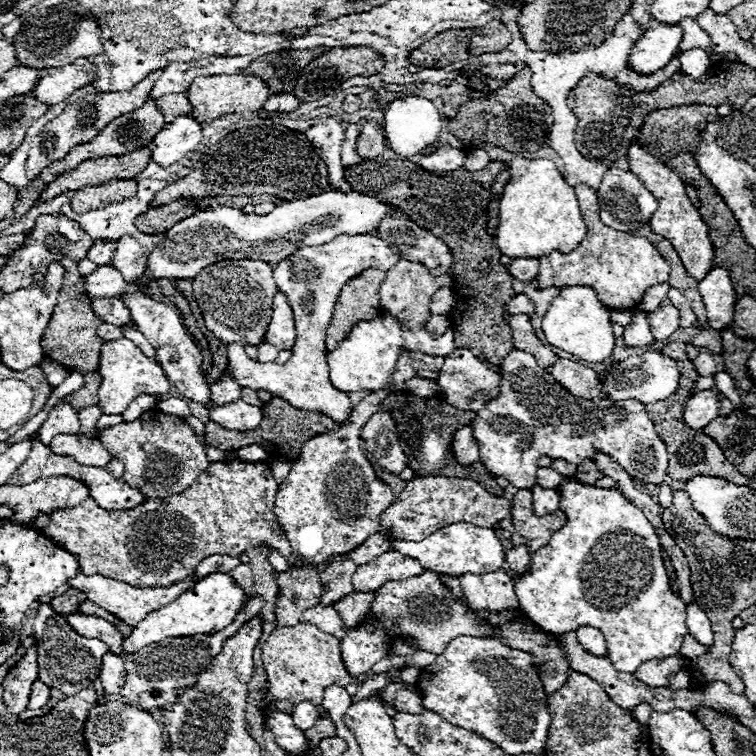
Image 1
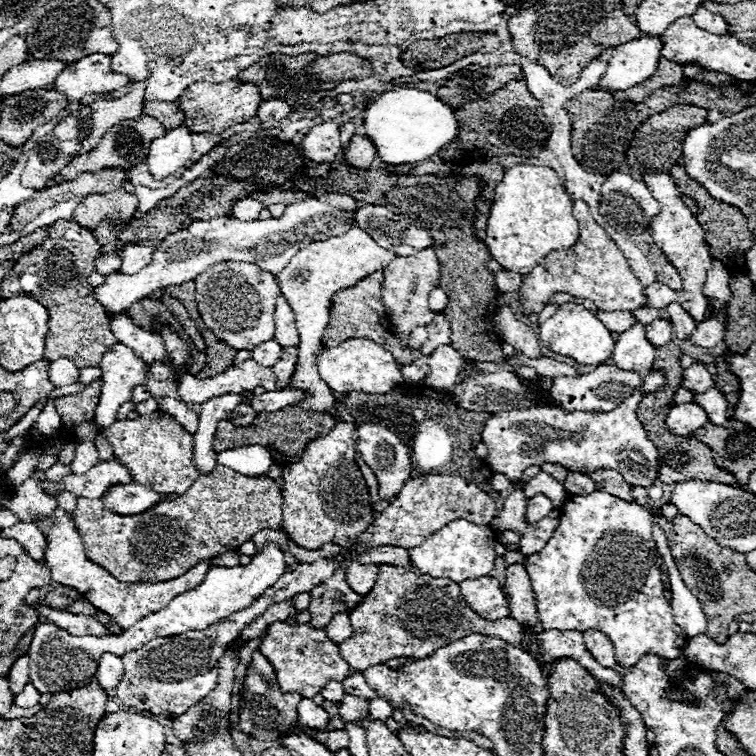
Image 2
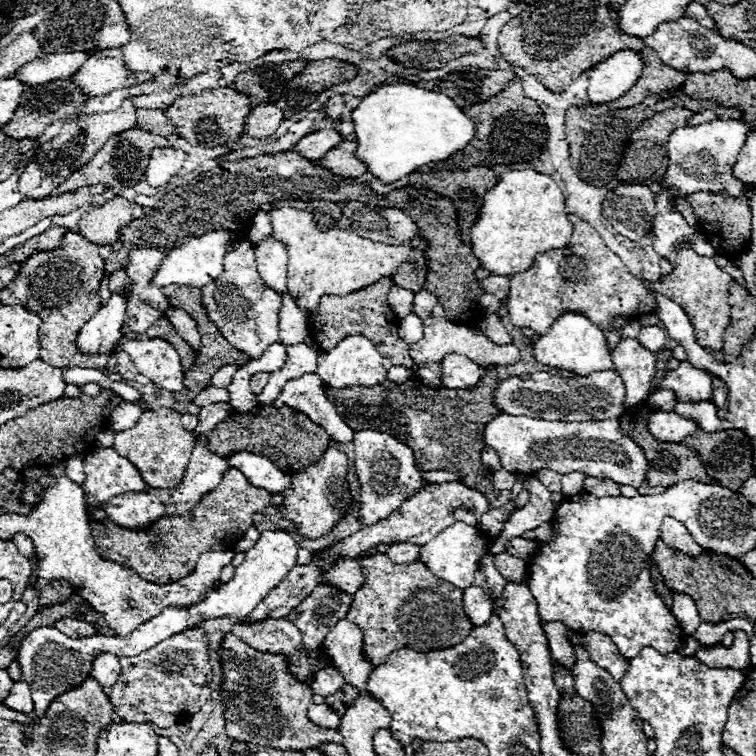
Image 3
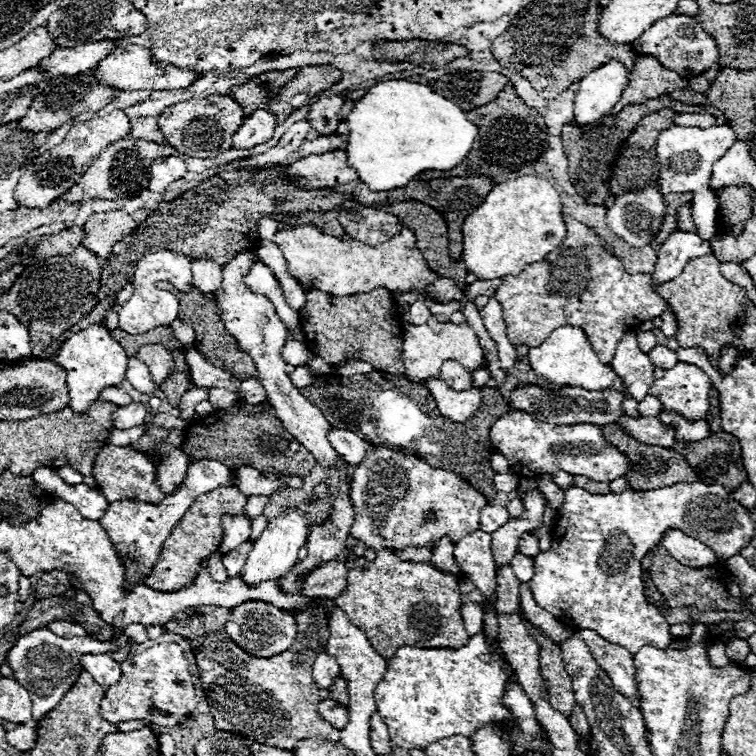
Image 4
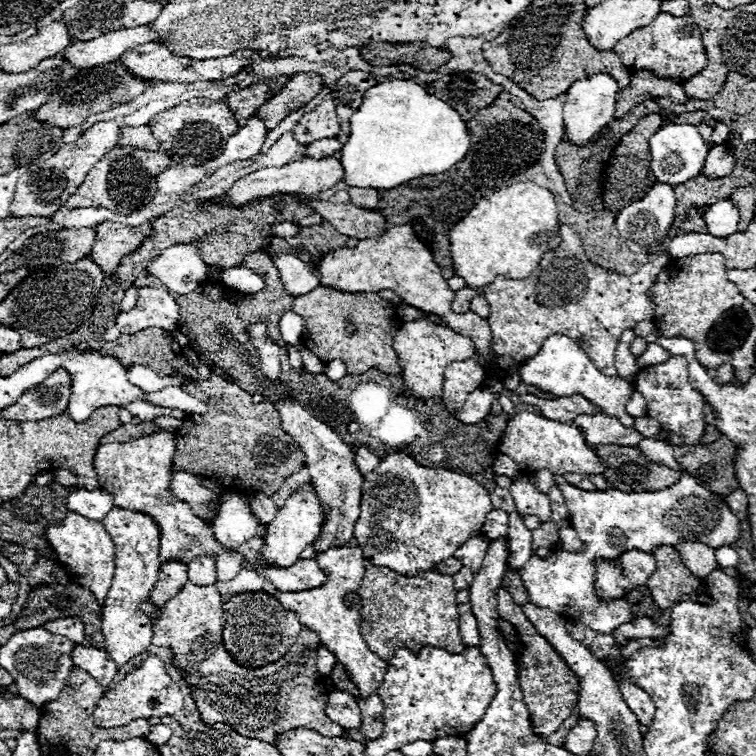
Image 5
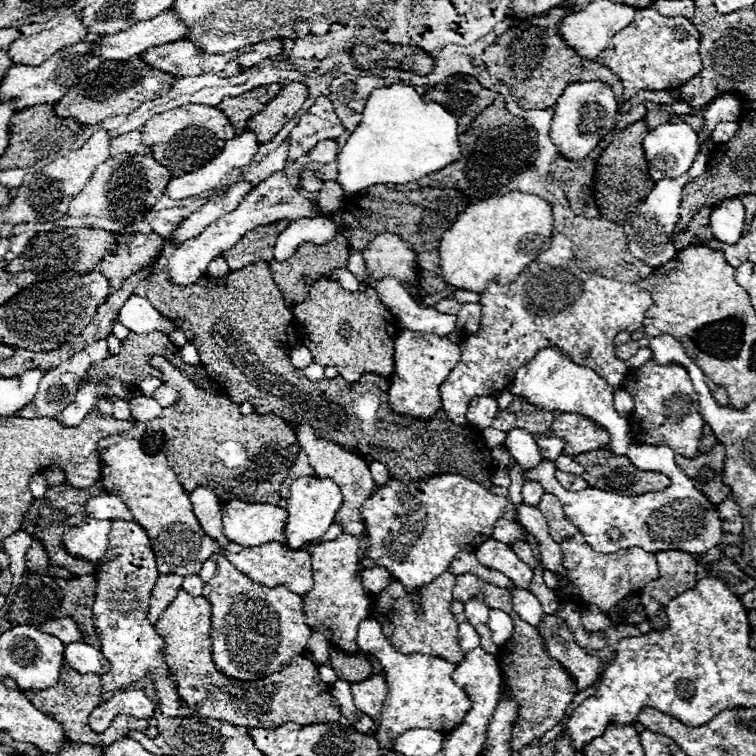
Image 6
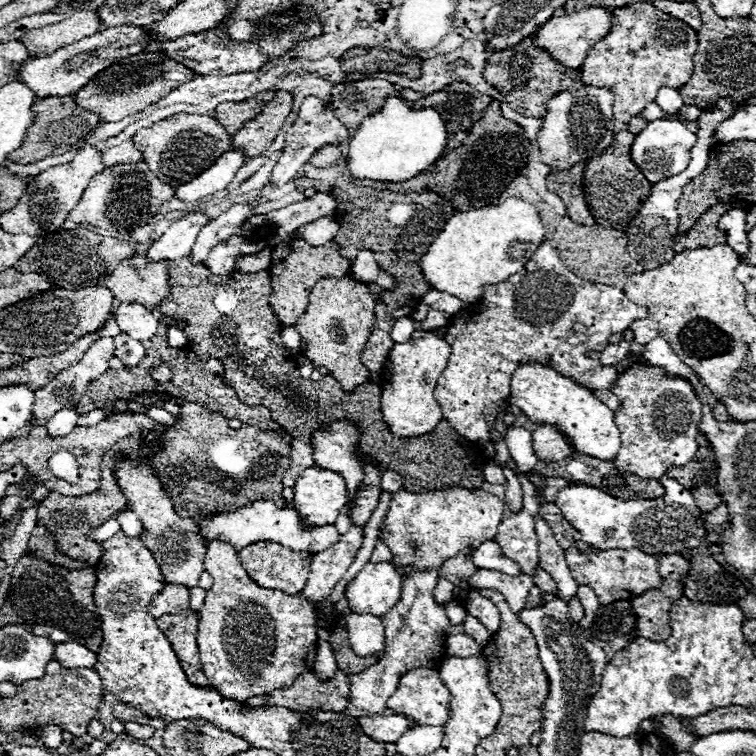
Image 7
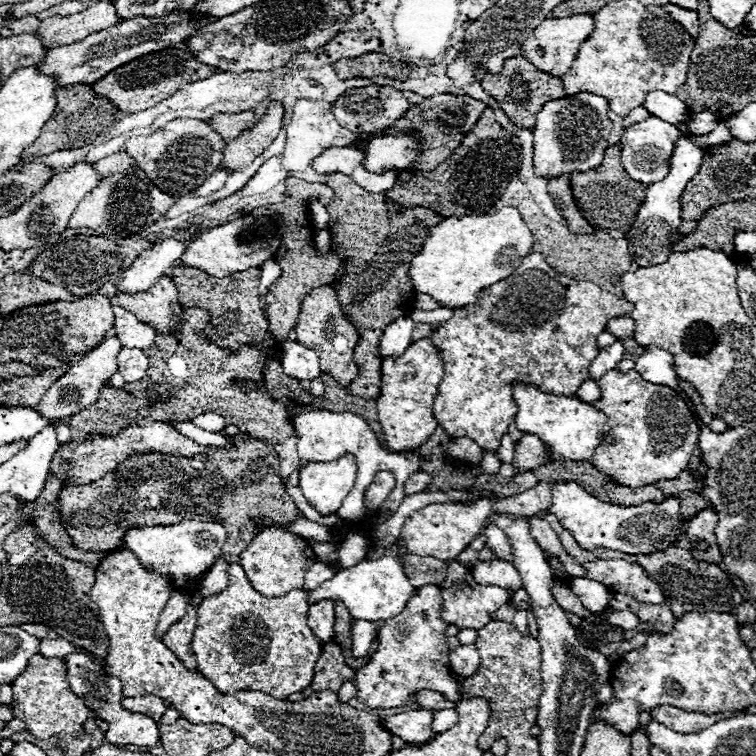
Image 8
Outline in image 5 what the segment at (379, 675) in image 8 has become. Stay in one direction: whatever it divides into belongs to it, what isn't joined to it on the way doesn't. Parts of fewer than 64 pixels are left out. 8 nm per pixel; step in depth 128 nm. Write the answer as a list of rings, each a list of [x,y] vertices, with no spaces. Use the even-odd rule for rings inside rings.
[[[396,452],[382,458],[378,466],[364,476],[360,518],[354,526],[354,538],[370,564],[388,566],[394,572],[404,572],[406,576],[412,576],[412,572],[432,570],[434,564],[450,558],[452,552],[460,544],[464,544],[464,540],[482,534],[482,526],[490,510],[490,494],[470,476],[444,468],[426,468],[404,452]],[[372,694],[368,700],[358,700],[358,708],[362,712],[362,734],[366,740],[376,740],[382,736],[384,720],[382,720],[382,700],[378,694]]]

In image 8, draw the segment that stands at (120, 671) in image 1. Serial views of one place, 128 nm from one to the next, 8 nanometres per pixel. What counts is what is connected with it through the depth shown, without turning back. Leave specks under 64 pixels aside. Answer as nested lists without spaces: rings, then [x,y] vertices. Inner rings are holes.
[[[48,638],[40,640],[40,654],[46,656],[46,658],[64,660],[72,652],[76,652],[76,646],[68,640],[62,640],[62,638],[58,638],[58,640],[48,640]]]

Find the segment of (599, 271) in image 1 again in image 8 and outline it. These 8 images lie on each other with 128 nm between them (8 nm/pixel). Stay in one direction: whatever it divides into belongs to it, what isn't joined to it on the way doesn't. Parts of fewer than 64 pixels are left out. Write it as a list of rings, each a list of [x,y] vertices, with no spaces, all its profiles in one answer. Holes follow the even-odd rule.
[[[540,252],[528,254],[508,278],[484,288],[478,294],[478,304],[456,308],[454,316],[432,334],[432,340],[436,340],[444,356],[444,378],[432,406],[438,424],[454,438],[466,436],[476,440],[484,450],[496,452],[516,412],[512,384],[540,384],[544,392],[560,394],[578,392],[580,384],[590,380],[588,368],[600,352],[598,336],[606,330],[608,320],[632,314],[632,310],[634,306],[626,298],[618,298],[592,282],[566,278],[556,272]]]

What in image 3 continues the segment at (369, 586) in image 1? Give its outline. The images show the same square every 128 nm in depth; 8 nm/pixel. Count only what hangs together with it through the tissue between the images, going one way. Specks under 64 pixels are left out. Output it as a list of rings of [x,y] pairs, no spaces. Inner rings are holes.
[[[342,560],[336,568],[328,570],[328,574],[322,576],[322,582],[324,580],[328,580],[328,584],[336,588],[344,588],[344,592],[356,592],[358,588],[362,588],[366,576],[358,560]]]

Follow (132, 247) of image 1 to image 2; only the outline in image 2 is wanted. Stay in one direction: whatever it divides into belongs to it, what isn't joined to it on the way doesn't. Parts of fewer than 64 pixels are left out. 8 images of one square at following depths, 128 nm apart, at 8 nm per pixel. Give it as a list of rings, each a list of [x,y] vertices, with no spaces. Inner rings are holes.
[[[128,244],[128,246],[120,252],[120,256],[122,256],[120,272],[124,272],[124,274],[140,272],[144,266],[150,264],[150,260],[152,260],[152,252],[154,252],[154,248],[150,248],[150,246]]]

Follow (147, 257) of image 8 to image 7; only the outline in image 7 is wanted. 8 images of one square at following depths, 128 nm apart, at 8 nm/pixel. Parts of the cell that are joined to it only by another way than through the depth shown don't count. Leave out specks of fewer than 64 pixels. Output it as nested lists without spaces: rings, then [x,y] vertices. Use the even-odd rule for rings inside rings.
[[[192,212],[174,222],[150,248],[150,260],[178,260],[192,252],[192,246],[200,230],[208,224],[208,216],[202,212]]]

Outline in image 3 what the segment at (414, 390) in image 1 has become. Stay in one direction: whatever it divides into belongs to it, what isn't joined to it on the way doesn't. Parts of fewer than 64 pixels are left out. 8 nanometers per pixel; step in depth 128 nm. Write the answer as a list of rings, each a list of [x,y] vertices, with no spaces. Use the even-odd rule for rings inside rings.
[[[409,314],[398,322],[398,334],[407,344],[416,343],[424,336],[422,320],[416,314]],[[450,354],[440,360],[442,370],[442,386],[446,388],[470,388],[472,384],[478,384],[484,368],[476,366],[476,362],[468,360],[466,356]]]

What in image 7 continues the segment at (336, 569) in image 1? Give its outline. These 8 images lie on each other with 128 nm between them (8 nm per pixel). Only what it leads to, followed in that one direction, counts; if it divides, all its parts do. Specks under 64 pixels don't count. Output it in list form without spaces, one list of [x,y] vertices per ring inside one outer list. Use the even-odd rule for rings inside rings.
[[[192,608],[180,610],[174,614],[164,614],[156,620],[156,626],[164,636],[168,636],[180,666],[184,668],[184,674],[188,680],[196,686],[210,686],[210,680],[206,678],[200,662],[200,650],[198,650],[198,624],[200,624],[200,614],[194,612]],[[338,670],[336,676],[328,682],[324,680],[318,680],[312,672],[302,672],[292,686],[288,688],[278,688],[278,690],[272,690],[272,694],[266,694],[266,696],[252,696],[248,698],[242,706],[248,710],[248,708],[260,708],[260,706],[282,706],[282,708],[288,708],[288,710],[298,710],[298,712],[306,712],[306,710],[312,710],[312,712],[318,712],[318,710],[332,710],[332,712],[344,712],[344,708],[348,706],[348,694],[350,694],[350,682],[348,682],[348,676]]]

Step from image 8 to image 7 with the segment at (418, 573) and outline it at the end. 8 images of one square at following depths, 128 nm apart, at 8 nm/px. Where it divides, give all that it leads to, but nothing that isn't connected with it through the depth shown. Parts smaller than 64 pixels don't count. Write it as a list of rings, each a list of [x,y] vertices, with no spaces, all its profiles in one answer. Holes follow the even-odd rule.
[[[380,540],[376,543],[374,548],[374,552],[370,558],[370,562],[378,563],[378,562],[391,562],[392,561],[392,553],[390,549],[384,545]],[[454,556],[442,564],[440,578],[446,578],[452,584],[458,584],[458,582],[466,582],[470,576],[474,576],[476,570],[478,568],[474,566],[474,562],[468,556]]]

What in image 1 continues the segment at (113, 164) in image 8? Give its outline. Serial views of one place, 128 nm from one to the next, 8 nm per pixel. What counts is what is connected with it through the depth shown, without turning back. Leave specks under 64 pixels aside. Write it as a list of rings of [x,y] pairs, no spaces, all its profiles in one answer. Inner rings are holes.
[[[186,92],[160,96],[160,98],[156,100],[156,104],[158,104],[160,112],[164,112],[166,122],[168,122],[168,120],[174,120],[174,118],[180,116],[180,114],[188,114],[188,112],[192,112],[192,104],[190,104]]]

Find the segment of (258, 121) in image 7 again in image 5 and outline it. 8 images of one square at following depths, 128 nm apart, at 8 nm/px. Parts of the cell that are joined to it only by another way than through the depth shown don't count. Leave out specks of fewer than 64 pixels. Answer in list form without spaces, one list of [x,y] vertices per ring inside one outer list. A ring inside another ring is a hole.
[[[300,72],[292,76],[280,92],[270,98],[260,110],[258,116],[266,120],[268,130],[276,128],[288,114],[302,108],[308,100],[312,100],[324,88],[324,78],[314,72]]]

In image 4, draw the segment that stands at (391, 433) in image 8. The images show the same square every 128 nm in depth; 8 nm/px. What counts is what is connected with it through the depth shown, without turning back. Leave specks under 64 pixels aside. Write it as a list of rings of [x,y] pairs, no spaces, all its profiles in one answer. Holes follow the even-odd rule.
[[[434,316],[420,326],[412,326],[404,332],[404,366],[406,376],[416,382],[424,382],[428,376],[438,376],[440,366],[446,360],[456,360],[468,370],[482,368],[484,352],[480,348],[476,332],[468,324],[452,324],[452,322],[438,322]]]

